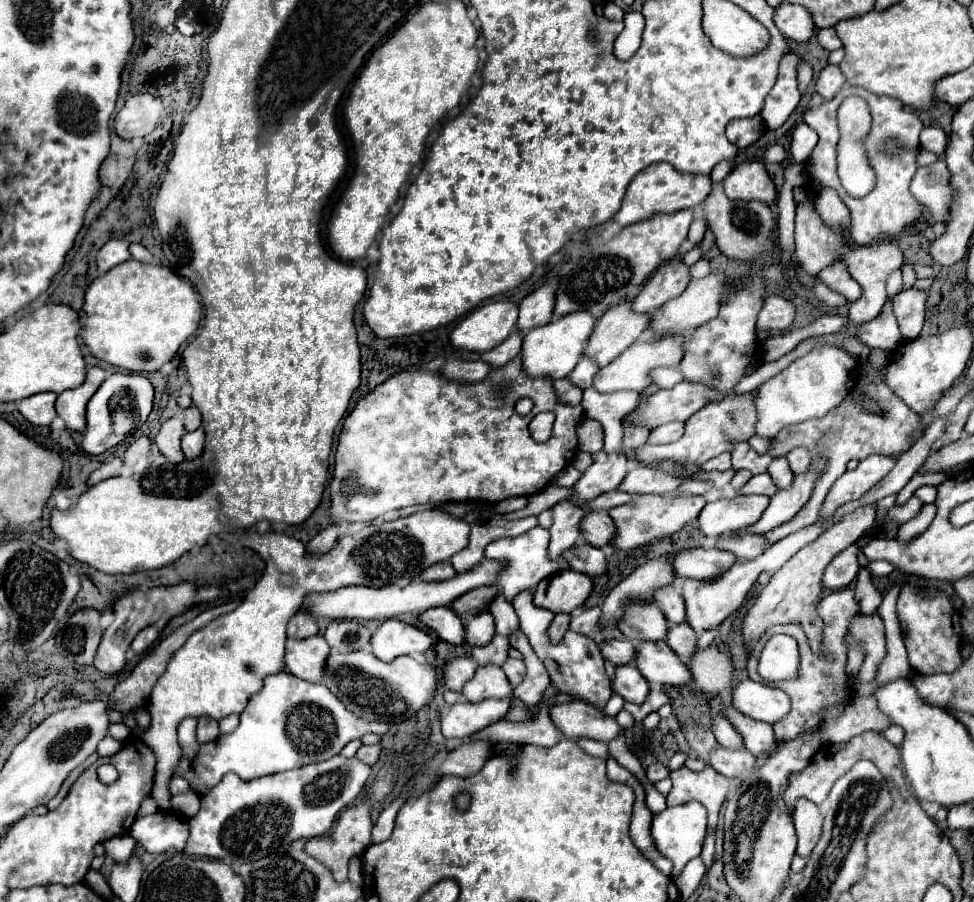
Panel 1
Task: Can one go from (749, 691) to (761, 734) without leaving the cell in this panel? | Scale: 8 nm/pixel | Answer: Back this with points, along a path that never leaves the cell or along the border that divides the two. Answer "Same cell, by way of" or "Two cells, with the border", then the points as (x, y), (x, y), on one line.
Two cells, with the border (732, 705), (737, 711), (751, 719), (772, 724)

